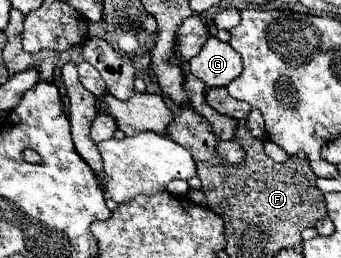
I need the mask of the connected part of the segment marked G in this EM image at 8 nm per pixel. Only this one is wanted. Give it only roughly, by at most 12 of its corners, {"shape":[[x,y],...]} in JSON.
{"shape":[[210,36],[190,60],[206,86],[228,86],[242,58],[228,42]]}

